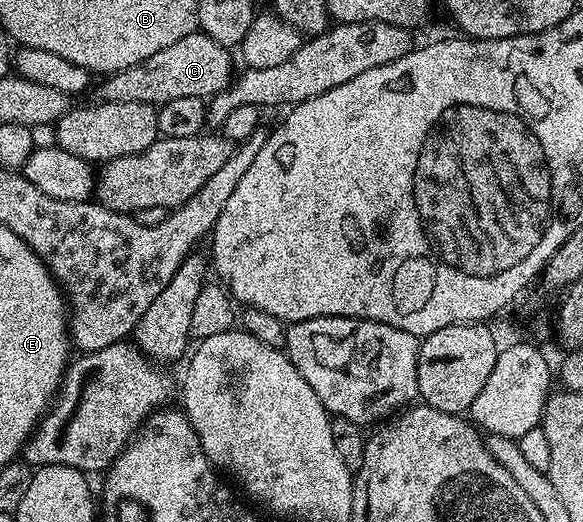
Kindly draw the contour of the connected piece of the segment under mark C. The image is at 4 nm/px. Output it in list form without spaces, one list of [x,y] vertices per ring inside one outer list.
[[[196,32],[169,44],[169,48],[161,48],[161,52],[149,56],[141,64],[106,75],[98,81],[101,83],[94,85],[93,98],[95,102],[134,102],[150,104],[155,108],[181,96],[210,100],[233,81],[231,54],[228,47],[217,44],[217,40],[208,34]]]

